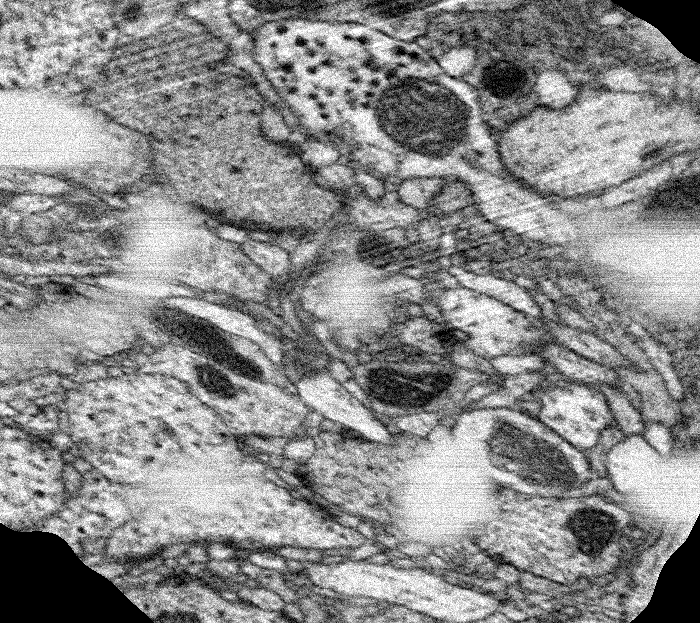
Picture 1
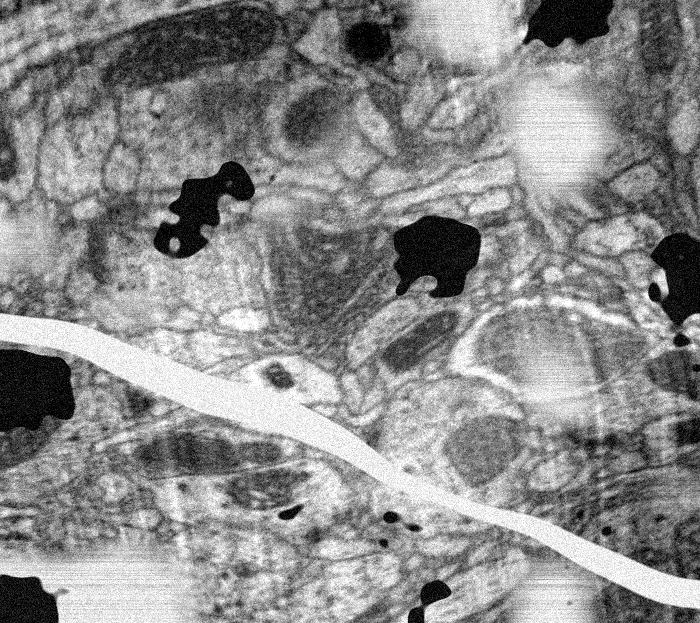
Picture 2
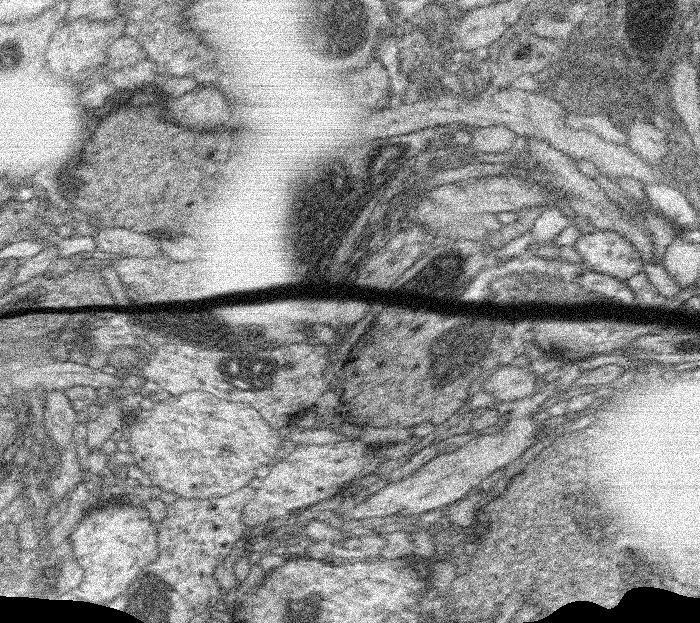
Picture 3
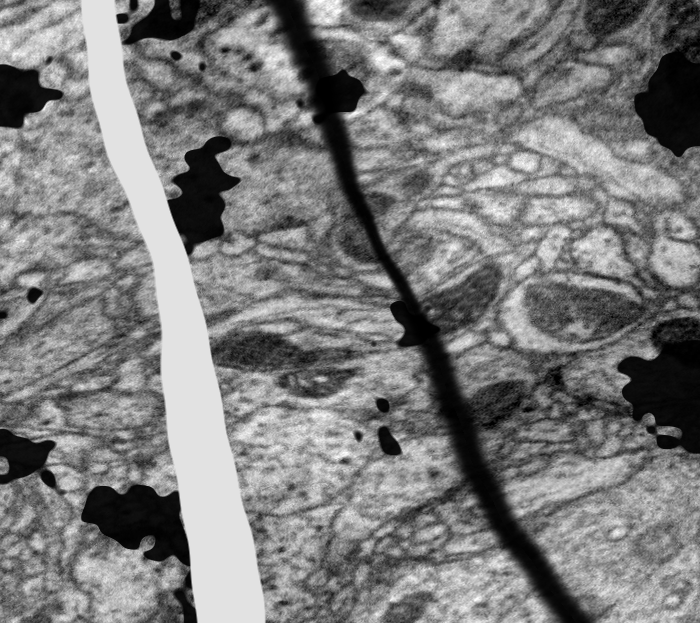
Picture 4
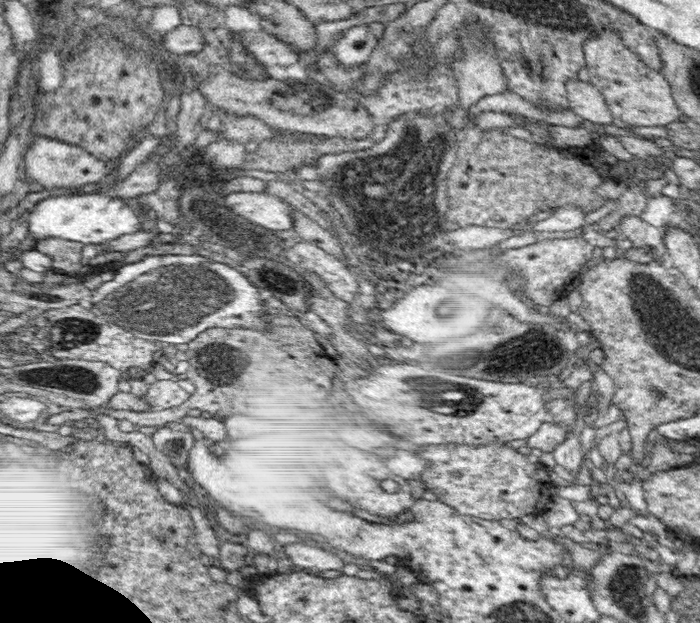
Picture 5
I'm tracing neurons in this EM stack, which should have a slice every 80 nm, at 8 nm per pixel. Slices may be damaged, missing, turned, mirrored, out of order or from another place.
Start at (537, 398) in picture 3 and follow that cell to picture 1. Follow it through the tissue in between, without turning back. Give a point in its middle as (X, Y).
(419, 590)

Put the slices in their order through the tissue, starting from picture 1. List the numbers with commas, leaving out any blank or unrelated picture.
1, 4, 3, 2, 5

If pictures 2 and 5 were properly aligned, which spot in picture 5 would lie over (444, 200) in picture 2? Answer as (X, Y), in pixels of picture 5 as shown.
(275, 146)

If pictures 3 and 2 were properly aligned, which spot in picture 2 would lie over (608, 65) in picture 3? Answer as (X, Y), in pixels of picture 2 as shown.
(613, 118)

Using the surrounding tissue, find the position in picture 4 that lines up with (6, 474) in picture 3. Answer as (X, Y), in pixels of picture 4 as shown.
(17, 525)

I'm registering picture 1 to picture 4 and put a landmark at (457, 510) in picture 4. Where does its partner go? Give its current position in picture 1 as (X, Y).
(258, 562)

